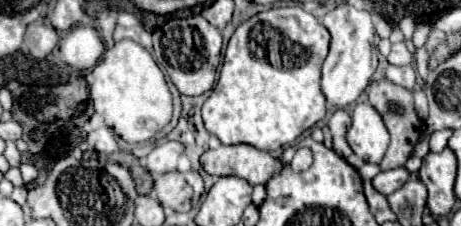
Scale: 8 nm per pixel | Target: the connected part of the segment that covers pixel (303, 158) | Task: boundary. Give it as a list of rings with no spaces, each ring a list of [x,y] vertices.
[[[301,148],[296,152],[290,166],[293,171],[303,171],[307,170],[311,166],[312,162],[312,152],[308,148]]]

